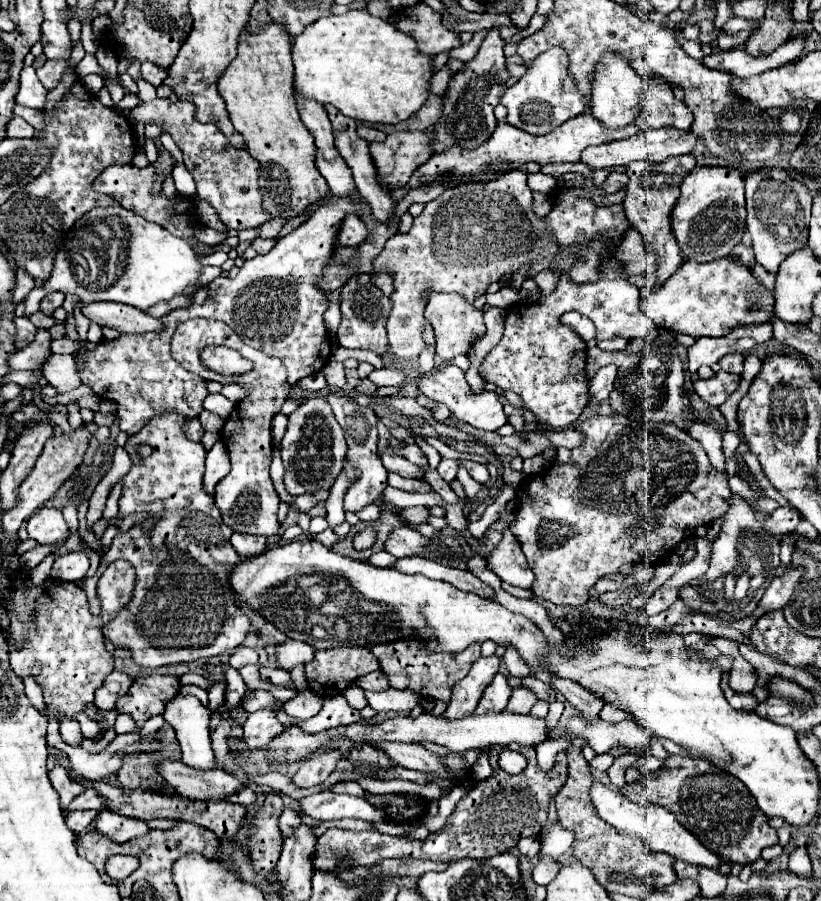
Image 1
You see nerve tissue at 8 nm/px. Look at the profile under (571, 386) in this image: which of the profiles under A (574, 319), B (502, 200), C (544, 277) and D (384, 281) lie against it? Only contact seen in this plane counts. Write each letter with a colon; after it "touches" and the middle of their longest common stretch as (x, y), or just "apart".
A: touches (573, 328)
B: touches (585, 283)
C: touches (555, 288)
D: apart

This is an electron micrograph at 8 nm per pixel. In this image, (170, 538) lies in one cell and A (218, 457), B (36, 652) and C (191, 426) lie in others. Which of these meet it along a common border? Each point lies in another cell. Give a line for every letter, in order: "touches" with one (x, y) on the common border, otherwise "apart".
A: touches (202, 477)
B: touches (132, 593)
C: touches (186, 435)

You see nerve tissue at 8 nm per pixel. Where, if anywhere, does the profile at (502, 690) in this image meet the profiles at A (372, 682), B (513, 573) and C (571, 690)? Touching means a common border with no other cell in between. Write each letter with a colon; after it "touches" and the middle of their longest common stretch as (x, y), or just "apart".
A: apart
B: apart
C: apart

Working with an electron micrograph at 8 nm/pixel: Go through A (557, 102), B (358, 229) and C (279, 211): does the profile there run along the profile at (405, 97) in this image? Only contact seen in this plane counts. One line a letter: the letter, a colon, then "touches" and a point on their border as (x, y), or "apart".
A: apart
B: apart
C: touches (294, 69)

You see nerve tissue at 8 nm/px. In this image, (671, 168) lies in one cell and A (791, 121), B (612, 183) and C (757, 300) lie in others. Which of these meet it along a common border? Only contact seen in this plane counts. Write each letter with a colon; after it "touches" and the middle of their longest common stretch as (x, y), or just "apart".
A: apart
B: touches (628, 180)
C: touches (665, 282)

